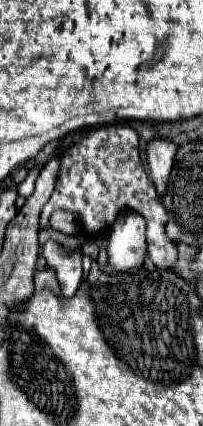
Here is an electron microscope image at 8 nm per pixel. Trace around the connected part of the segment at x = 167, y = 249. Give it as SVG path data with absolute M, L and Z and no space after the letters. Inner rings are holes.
M115 123L97 129L89 129L83 133L83 139L73 143L71 147L59 149L59 175L55 191L49 203L43 209L43 215L49 215L51 209L63 209L77 215L83 231L89 239L95 239L105 229L109 229L115 217L123 209L131 209L145 217L147 221L147 243L149 243L149 257L159 269L173 269L177 263L177 241L165 235L167 225L167 211L157 199L157 191L151 187L151 181L145 173L145 167L139 157L139 133L131 125ZM109 139L123 139L123 159L121 153L113 153L113 147L107 147L105 141Z

